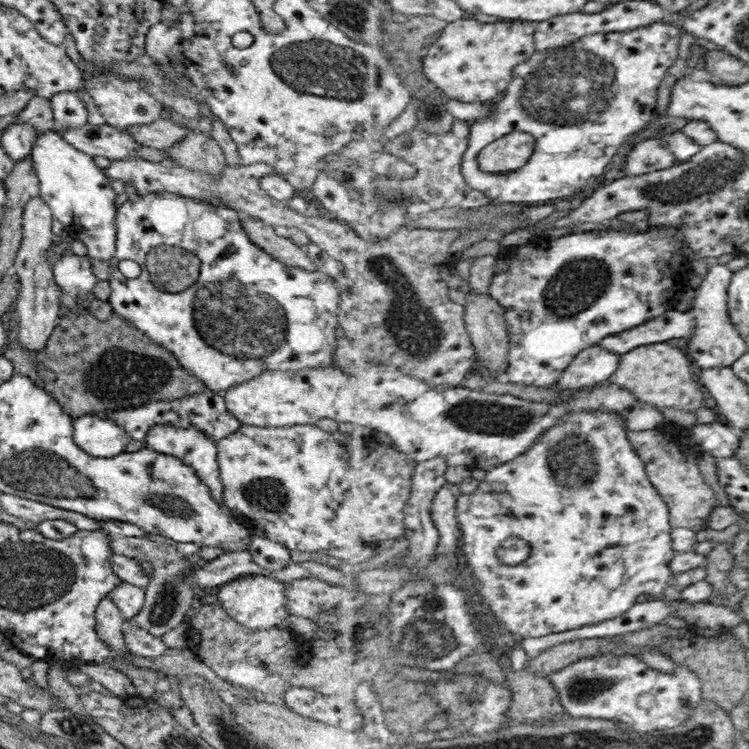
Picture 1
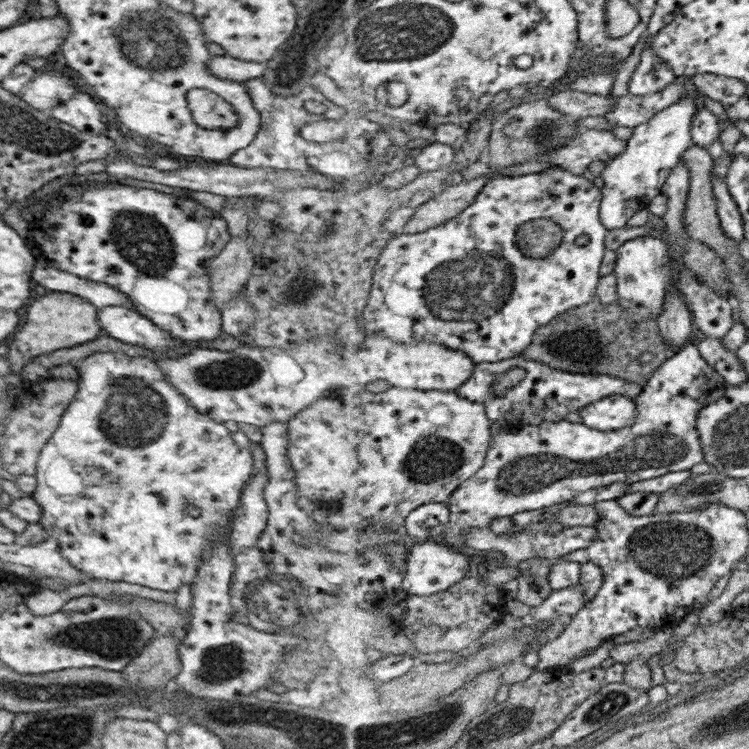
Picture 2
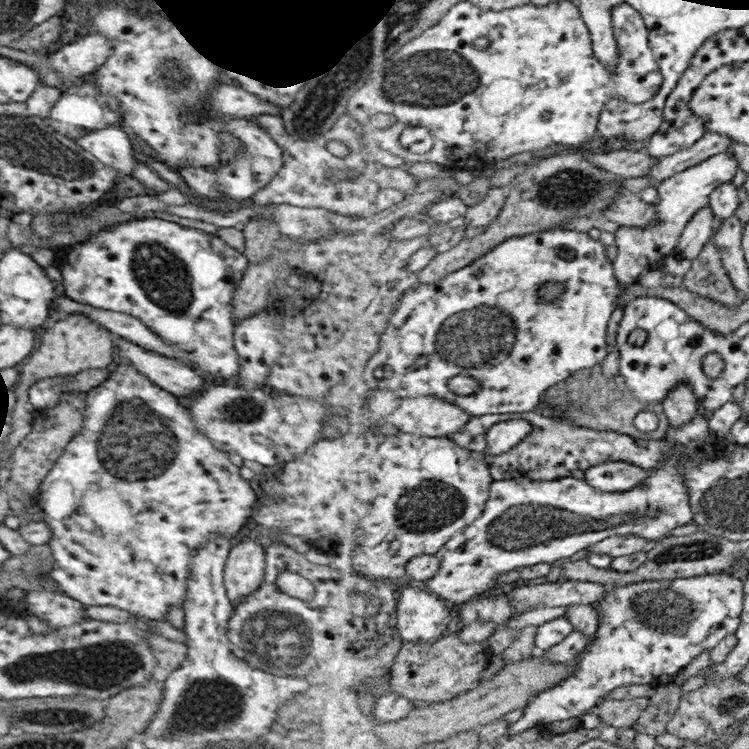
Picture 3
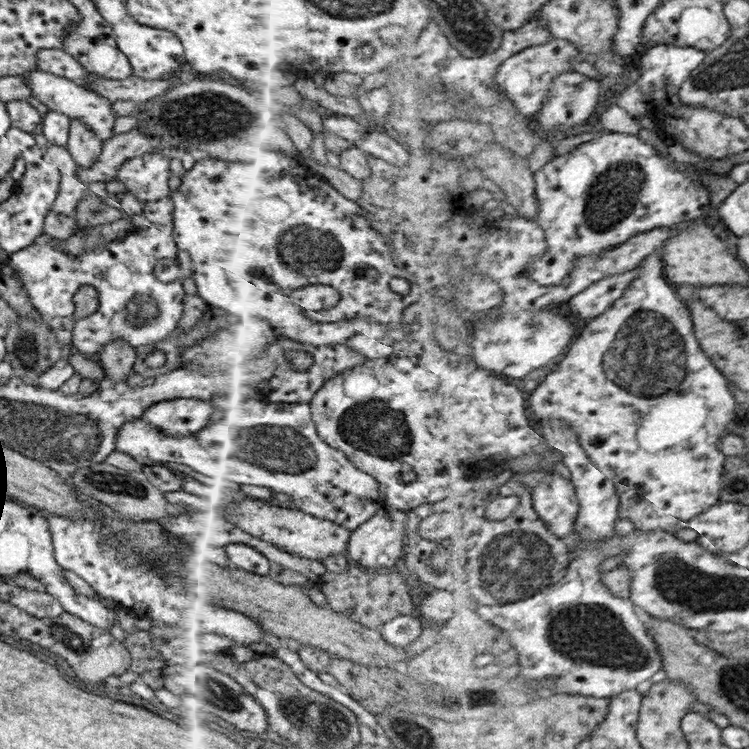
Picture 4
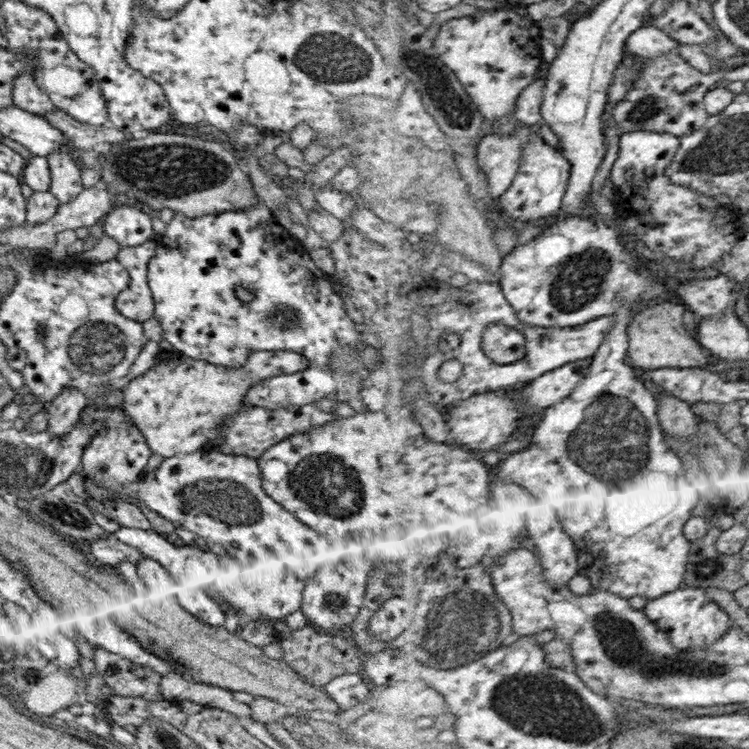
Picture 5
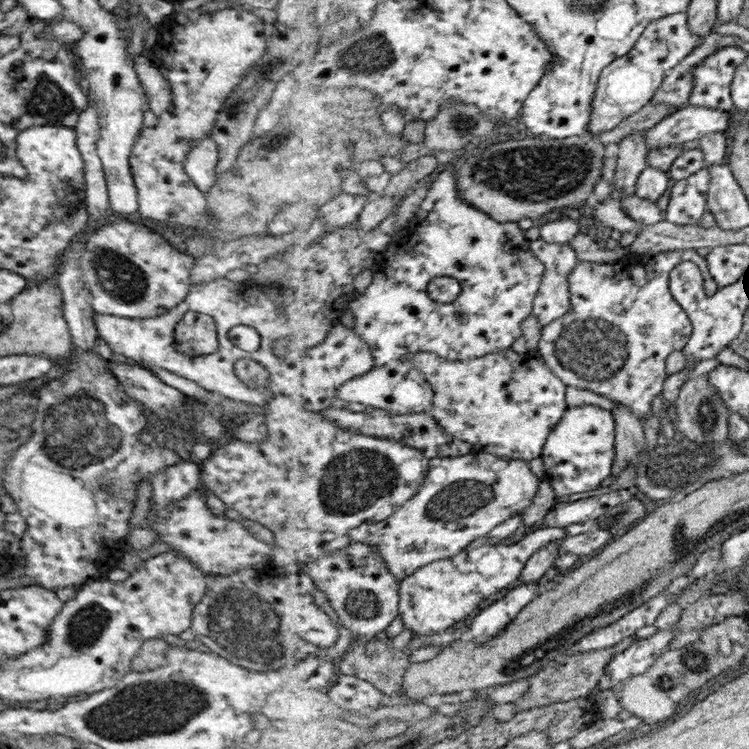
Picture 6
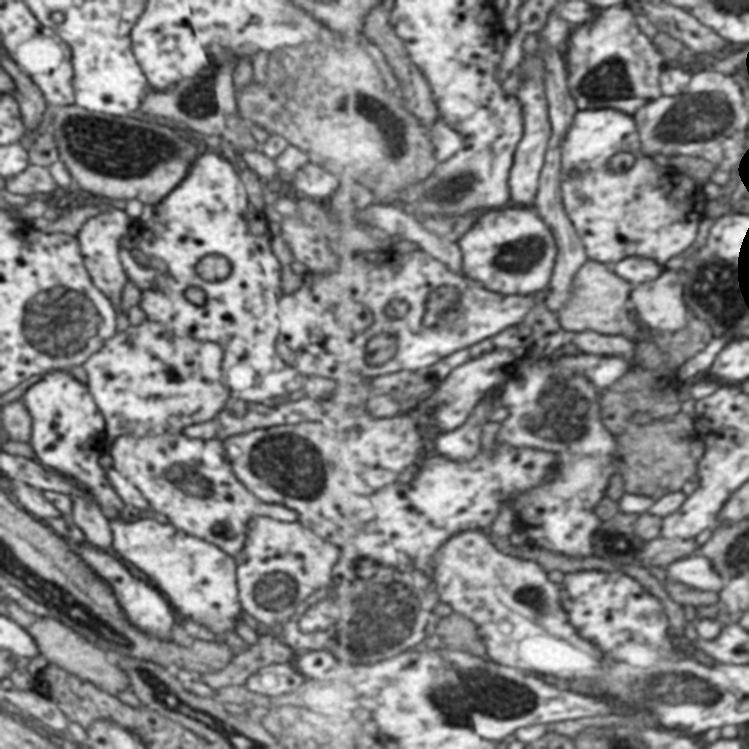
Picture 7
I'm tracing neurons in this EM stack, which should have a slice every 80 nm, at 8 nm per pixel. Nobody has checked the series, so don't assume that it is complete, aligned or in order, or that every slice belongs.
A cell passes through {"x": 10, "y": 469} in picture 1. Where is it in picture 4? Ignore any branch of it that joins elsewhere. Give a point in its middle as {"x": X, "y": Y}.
{"x": 275, "y": 446}

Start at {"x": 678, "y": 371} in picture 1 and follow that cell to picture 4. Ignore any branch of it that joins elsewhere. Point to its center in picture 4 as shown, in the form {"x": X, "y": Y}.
{"x": 710, "y": 263}

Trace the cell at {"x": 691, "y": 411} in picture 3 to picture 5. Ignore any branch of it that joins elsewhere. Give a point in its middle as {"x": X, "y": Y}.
{"x": 64, "y": 413}

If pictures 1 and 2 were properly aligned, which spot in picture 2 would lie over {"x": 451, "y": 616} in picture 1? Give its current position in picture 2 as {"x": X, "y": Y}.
{"x": 246, "y": 573}

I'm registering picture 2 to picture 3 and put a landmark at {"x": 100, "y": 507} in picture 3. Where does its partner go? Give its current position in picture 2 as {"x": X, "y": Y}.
{"x": 100, "y": 480}

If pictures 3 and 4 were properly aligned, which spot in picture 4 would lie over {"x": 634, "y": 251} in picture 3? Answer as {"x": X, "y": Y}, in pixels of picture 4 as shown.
{"x": 147, "y": 174}

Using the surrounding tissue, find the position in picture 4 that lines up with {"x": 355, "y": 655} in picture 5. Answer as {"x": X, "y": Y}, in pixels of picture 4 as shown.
{"x": 405, "y": 600}

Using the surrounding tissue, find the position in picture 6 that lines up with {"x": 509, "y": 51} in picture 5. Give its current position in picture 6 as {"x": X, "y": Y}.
{"x": 186, "y": 45}

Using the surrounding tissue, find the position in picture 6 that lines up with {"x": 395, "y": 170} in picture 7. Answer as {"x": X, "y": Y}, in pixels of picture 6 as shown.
{"x": 255, "y": 200}

